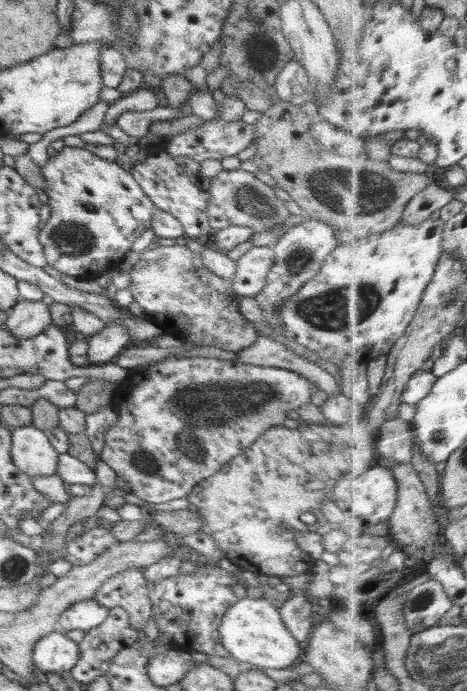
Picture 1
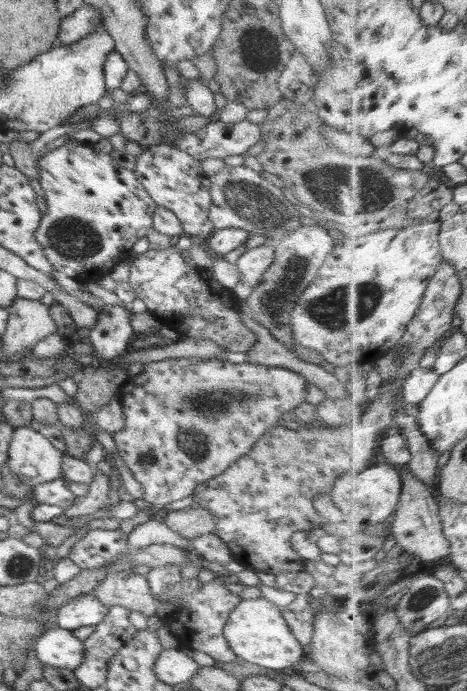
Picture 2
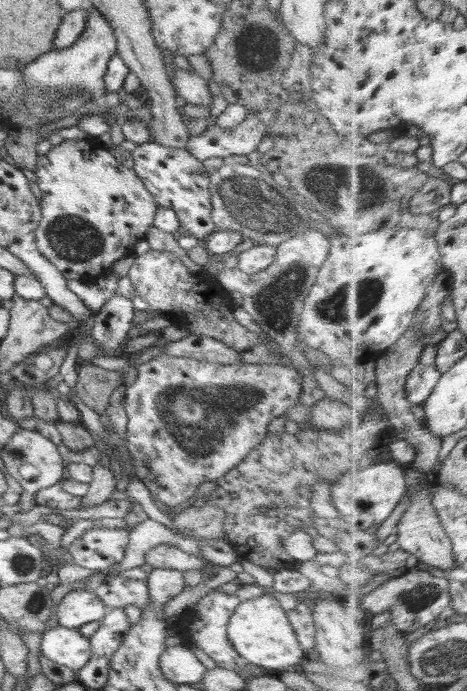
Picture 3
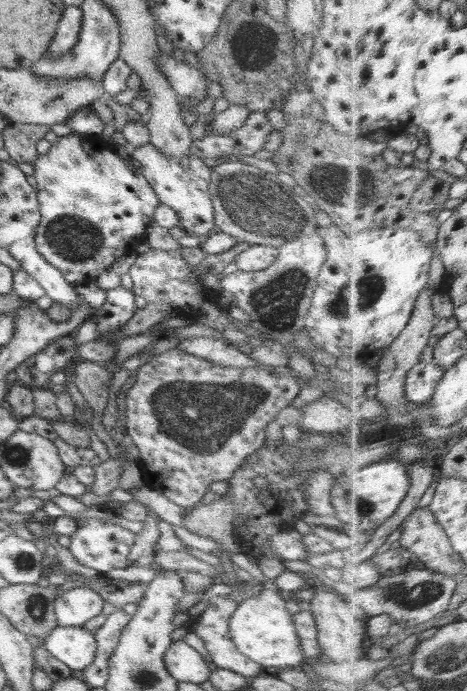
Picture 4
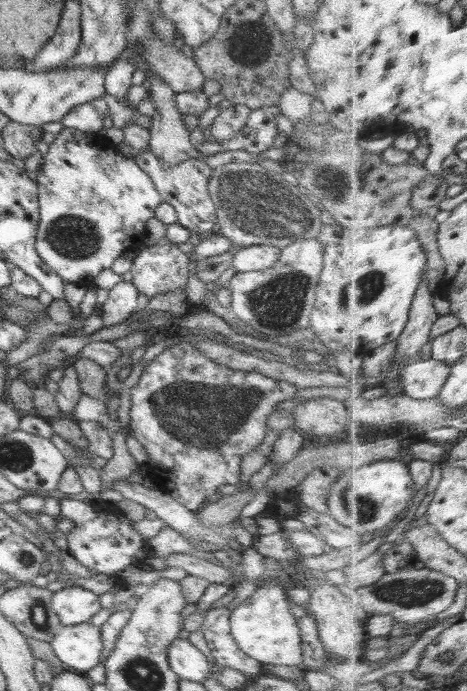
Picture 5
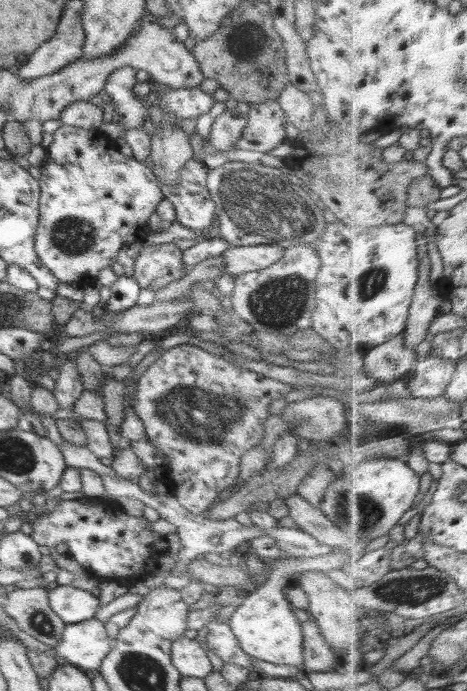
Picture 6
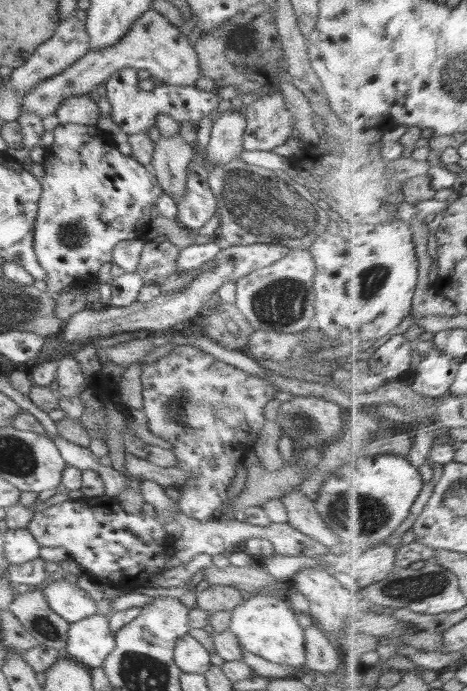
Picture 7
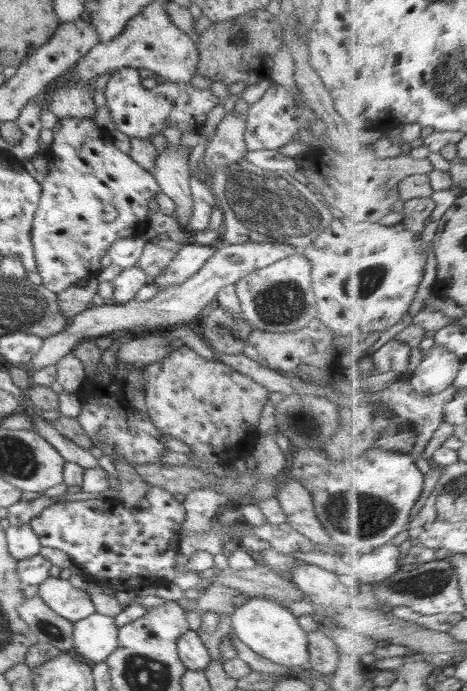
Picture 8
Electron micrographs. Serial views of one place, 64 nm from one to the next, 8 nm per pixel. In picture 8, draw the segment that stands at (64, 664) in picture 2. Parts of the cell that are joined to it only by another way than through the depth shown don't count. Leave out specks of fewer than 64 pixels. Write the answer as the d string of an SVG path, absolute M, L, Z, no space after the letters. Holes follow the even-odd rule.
M95 613L73 623L74 654L91 665L105 662L118 648L118 629L114 618Z

